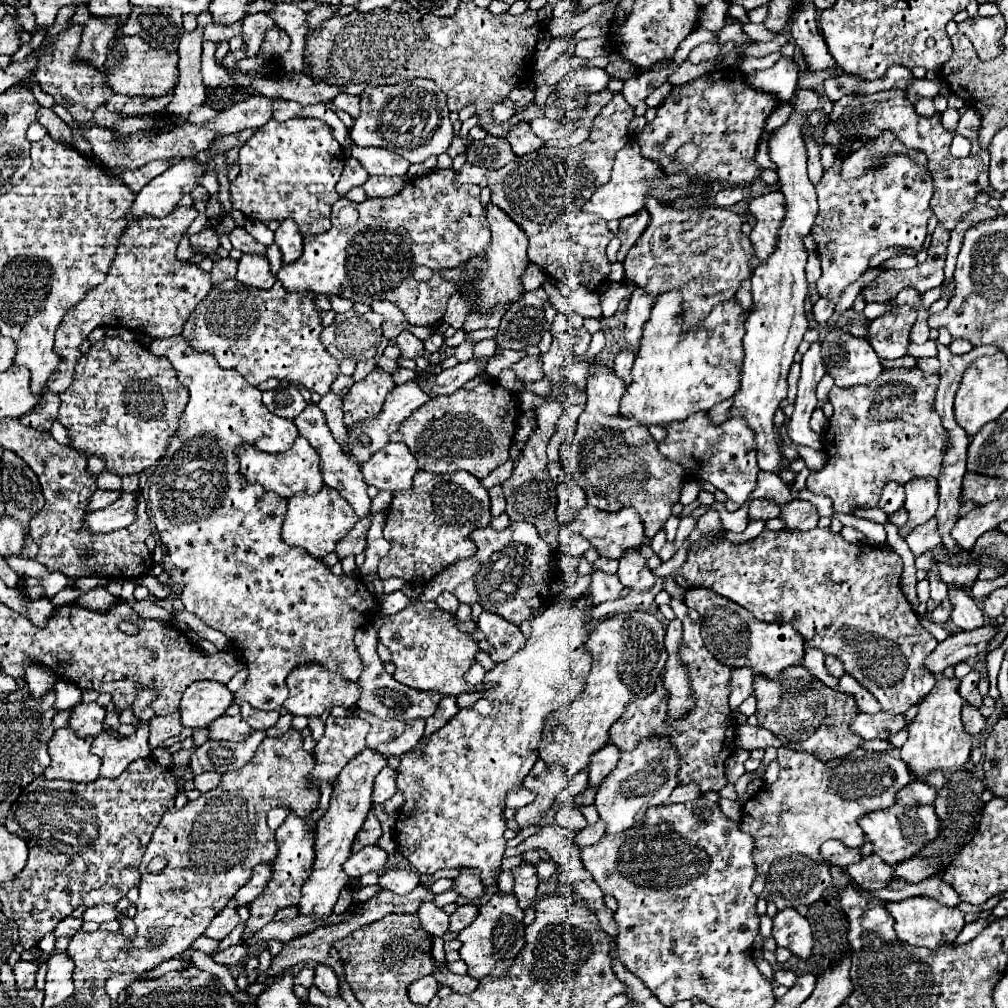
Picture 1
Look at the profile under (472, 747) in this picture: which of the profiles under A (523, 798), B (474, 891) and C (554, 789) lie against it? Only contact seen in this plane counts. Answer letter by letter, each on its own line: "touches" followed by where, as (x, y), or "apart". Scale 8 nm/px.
A: touches (508, 793)
B: touches (478, 876)
C: touches (528, 773)

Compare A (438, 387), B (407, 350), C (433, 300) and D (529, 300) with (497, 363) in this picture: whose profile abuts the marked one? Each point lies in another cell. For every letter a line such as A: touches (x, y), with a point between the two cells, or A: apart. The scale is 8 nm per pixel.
A: touches (486, 365)
B: apart
C: apart
D: touches (512, 349)

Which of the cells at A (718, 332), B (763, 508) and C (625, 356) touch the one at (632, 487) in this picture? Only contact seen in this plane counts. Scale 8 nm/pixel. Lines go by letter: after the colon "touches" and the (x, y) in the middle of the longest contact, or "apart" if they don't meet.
A: touches (625, 416)
B: apart
C: touches (620, 378)

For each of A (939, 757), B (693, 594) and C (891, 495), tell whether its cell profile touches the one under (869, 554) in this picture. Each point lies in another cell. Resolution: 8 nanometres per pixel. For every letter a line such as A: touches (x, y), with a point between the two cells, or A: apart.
A: touches (931, 690)
B: touches (751, 612)
C: apart

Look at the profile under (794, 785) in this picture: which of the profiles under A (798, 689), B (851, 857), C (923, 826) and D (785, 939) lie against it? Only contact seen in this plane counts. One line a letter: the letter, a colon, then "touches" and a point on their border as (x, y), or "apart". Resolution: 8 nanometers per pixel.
A: touches (817, 757)
B: touches (841, 843)
C: touches (868, 813)
D: touches (787, 907)

